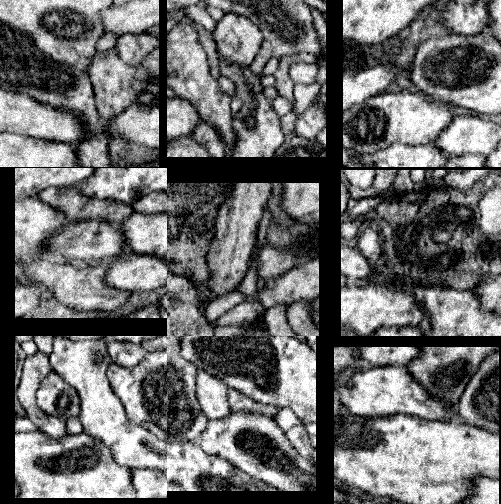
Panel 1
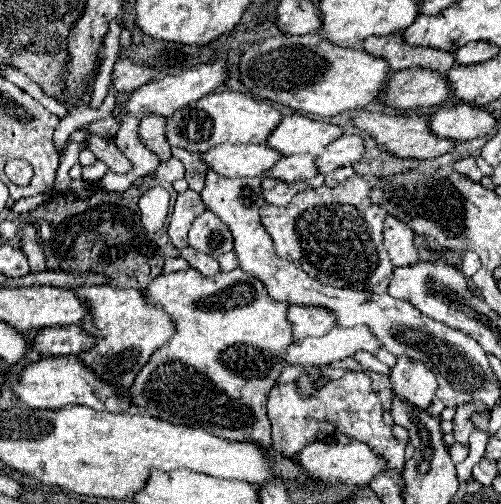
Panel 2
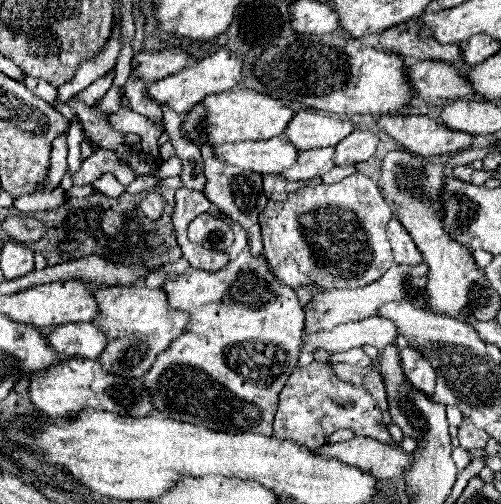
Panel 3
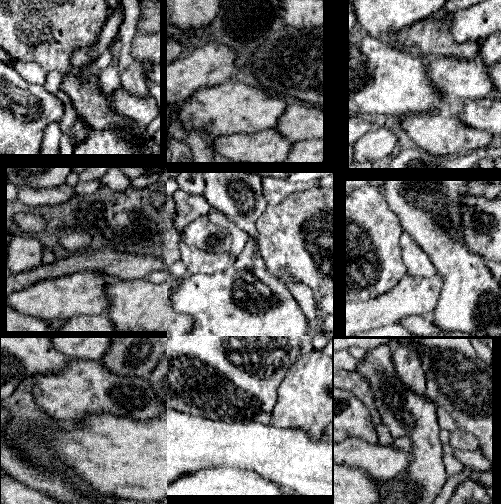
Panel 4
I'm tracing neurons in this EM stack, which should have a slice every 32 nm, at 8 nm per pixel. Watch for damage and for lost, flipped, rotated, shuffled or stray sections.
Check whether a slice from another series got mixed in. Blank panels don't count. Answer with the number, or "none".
none

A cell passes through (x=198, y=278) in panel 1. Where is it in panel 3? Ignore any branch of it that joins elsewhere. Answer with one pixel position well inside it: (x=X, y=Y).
(x=46, y=9)

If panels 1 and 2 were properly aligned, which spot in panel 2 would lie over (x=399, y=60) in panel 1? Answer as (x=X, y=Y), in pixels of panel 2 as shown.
(x=224, y=61)

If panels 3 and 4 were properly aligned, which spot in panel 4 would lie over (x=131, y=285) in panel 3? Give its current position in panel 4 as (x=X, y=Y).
(x=138, y=279)

